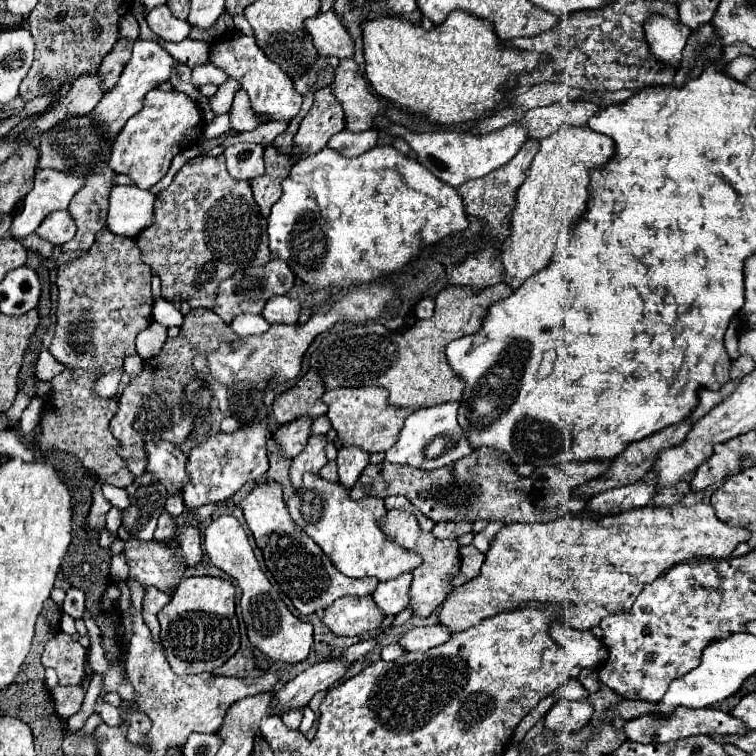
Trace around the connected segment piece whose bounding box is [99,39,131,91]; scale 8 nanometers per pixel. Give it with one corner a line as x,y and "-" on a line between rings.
119,39
115,43
115,47
105,55
101,67
99,67
99,75
103,79
105,91
115,87
115,81
119,81
119,75
123,71
123,67
127,65
131,57
131,41
129,39

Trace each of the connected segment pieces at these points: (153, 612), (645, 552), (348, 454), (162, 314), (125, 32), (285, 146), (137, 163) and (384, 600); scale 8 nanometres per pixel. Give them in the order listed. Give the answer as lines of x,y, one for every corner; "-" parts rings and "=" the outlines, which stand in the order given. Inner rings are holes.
147,589
145,597
143,597
143,621
147,621
147,627
151,629
151,637
157,641
157,645
161,645
161,637
159,637
159,621
157,621
157,613
171,601
169,593
163,593
159,589
=
677,503
673,507
629,509
615,515
605,515
599,521
587,521
583,517
565,515
551,523
509,523
503,525
499,533
493,537
481,573
465,585
457,587
443,601
439,621
441,625
457,633
477,625
487,617
517,607
523,601
559,601
575,605
573,609
565,611
565,621
573,629
587,631
593,625
599,625
599,621
607,615
629,611
643,585
655,581
673,565
695,557
727,559
731,551
749,537
751,531
747,527
731,527
725,521
721,521
715,515
711,503
697,503
693,507
=
341,447
337,453
337,467
339,467
341,485
351,489
367,465
369,465
367,451
357,449
357,447
=
163,297
155,299
155,303
153,303
153,319
165,327
171,327
171,325
181,327
181,323
183,323
183,315
177,309
177,305
=
127,13
127,15
121,19
121,35
123,35
123,37
129,37
131,41
135,41
135,39
139,37
137,19
133,19
131,13
=
301,115
295,117
295,119
289,123
289,127
287,127
281,135
277,135
275,145
279,147
279,153
291,153
291,147
293,147
293,135
297,133
299,123
301,123
=
153,89
143,99
143,109
133,115
119,131
113,145
109,167
115,173
125,173
141,189
153,187
169,169
171,159
183,149
197,143
203,133
203,119
197,105
181,91
=
405,573
399,575
391,581
383,581
377,585
373,593
375,605
385,613
385,615
397,615
409,605
409,585
411,585
413,575

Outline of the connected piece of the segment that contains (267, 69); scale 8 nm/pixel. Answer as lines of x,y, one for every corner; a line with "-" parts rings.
229,33
225,35
213,49
211,49
211,61
221,67
229,77
237,79
243,89
247,91
251,99
251,109
267,117
269,121
285,121
289,123
301,109
301,95
295,91
293,81
279,69
277,63
269,61
265,53
257,47
255,37
247,37
243,33

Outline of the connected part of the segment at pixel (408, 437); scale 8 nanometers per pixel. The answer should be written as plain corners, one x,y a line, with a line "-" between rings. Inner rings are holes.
443,403
443,405
435,405
435,407
427,407
427,409
419,409
415,413
411,413
407,419
405,419
405,425
403,429
399,431
399,437
395,441
395,445
385,453
385,461
389,463
399,463
399,465
409,465
409,467
415,467
415,469
439,469
439,467
445,467
465,455
469,455
473,449
469,447
469,441
467,437
463,435
463,429
459,427
457,423
457,409
459,409
459,403
-
435,437
445,437
449,441
449,447
443,455
435,457
435,459
425,459
423,455
423,449
435,439

